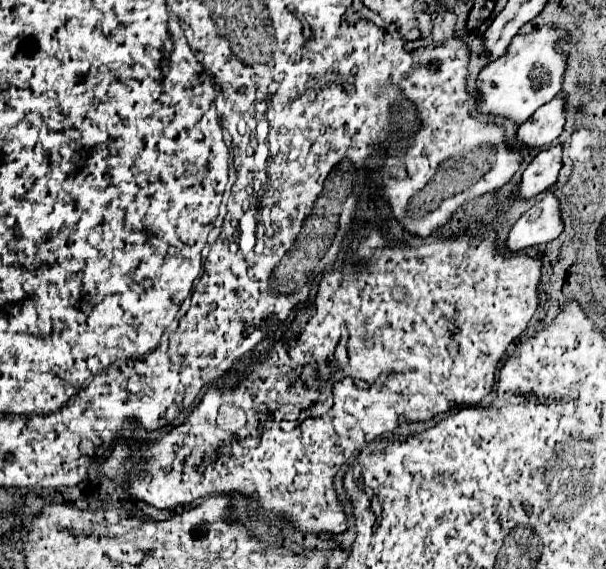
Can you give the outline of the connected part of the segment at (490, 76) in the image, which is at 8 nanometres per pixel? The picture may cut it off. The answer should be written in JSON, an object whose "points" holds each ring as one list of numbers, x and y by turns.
{"points":[[542,25,526,35,516,35,508,45,504,57,490,61,478,75,478,109,486,115,500,115,514,123,524,123,530,115,554,99,562,91,562,79,566,73,568,51,560,43,570,41,570,31,554,25]]}

